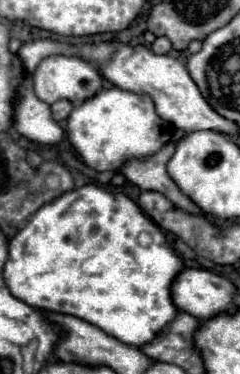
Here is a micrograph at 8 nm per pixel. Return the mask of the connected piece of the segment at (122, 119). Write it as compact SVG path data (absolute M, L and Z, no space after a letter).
M119 87L101 89L93 97L75 105L67 119L67 135L83 161L95 171L119 171L127 157L149 157L169 143L175 127L155 113L149 95L137 95Z

